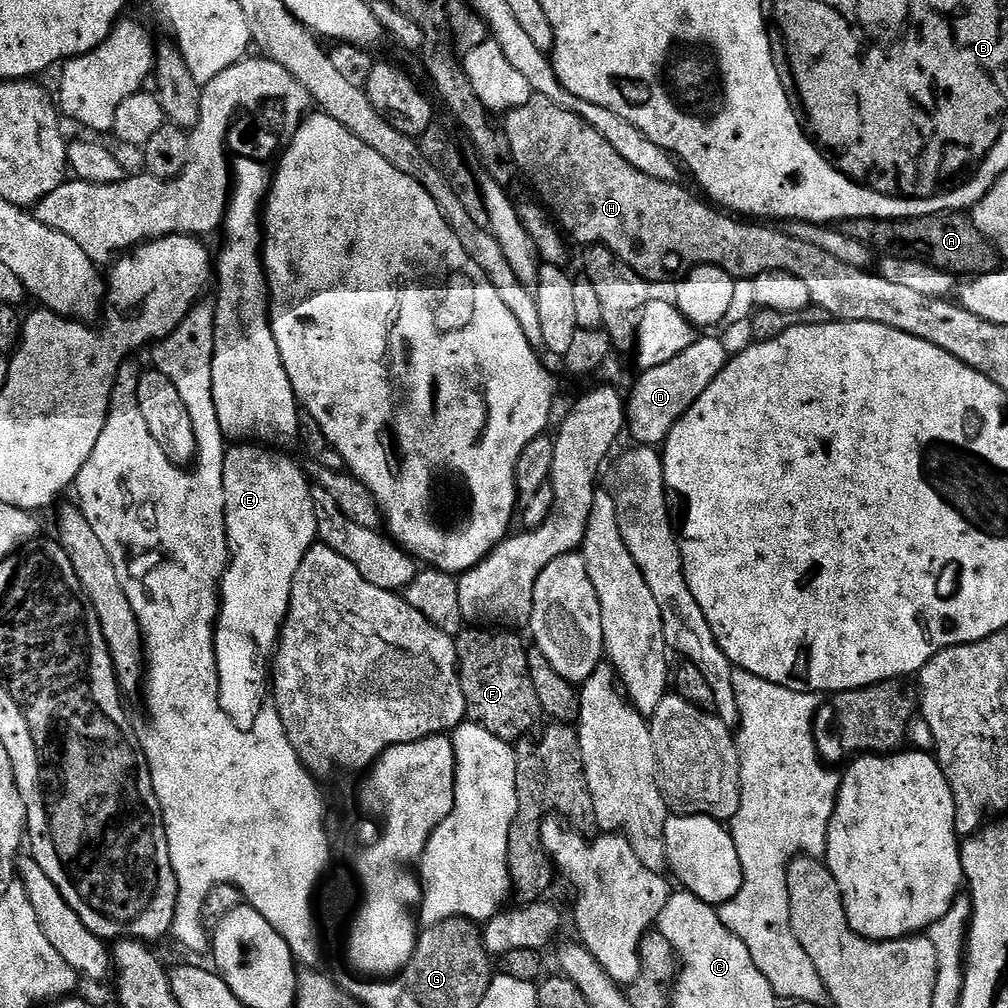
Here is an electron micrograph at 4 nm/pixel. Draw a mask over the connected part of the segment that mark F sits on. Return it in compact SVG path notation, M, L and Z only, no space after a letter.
M472 630L476 632L461 631L458 636L458 652L462 657L462 679L464 682L464 691L468 693L468 716L475 723L482 725L486 730L490 730L490 734L494 734L498 738L509 742L516 742L519 736L524 736L536 724L536 719L541 719L542 711L538 700L538 690L534 688L534 682L528 673L528 654L529 649L524 648L524 644L519 640L517 633L512 630Z

